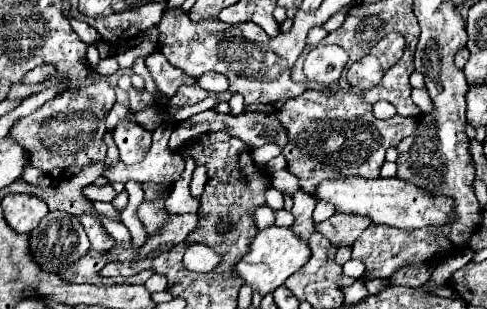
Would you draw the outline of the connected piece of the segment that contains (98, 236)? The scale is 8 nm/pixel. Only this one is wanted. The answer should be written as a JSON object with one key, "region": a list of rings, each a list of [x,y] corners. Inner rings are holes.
{"region":[[[81,214],[79,220],[81,220],[81,224],[83,224],[83,228],[85,228],[85,232],[87,232],[89,240],[91,240],[91,248],[95,248],[95,250],[109,250],[115,244],[115,240],[101,226],[99,218],[95,218],[93,214]]]}

